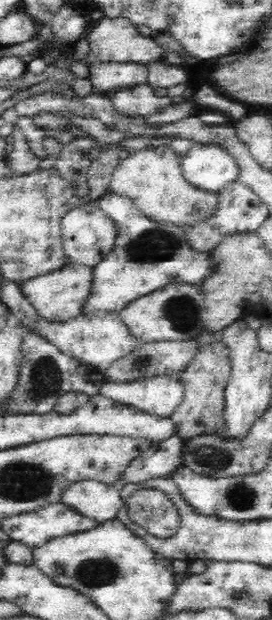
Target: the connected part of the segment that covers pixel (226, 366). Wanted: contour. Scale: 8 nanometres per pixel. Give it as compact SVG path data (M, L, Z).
M221 339L218 342L201 346L193 363L190 363L186 370L180 373L181 380L184 383L185 395L178 405L177 409L171 414L176 431L186 439L200 434L201 429L196 425L196 420L209 419L214 422L221 410L223 387L228 382L233 369L233 361L230 357L230 348L228 344Z

